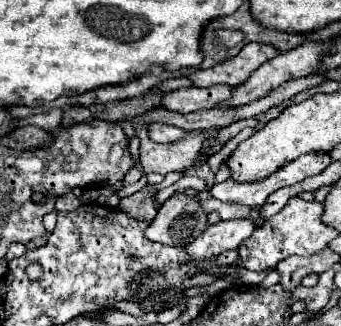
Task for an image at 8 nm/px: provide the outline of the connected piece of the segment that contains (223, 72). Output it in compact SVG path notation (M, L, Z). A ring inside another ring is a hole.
M256 42L246 44L238 56L226 62L220 62L212 68L196 70L188 78L194 82L194 86L206 86L206 88L216 86L216 84L238 86L238 84L244 84L256 68L260 68L264 62L272 60L278 54L280 50L268 44L256 44Z

